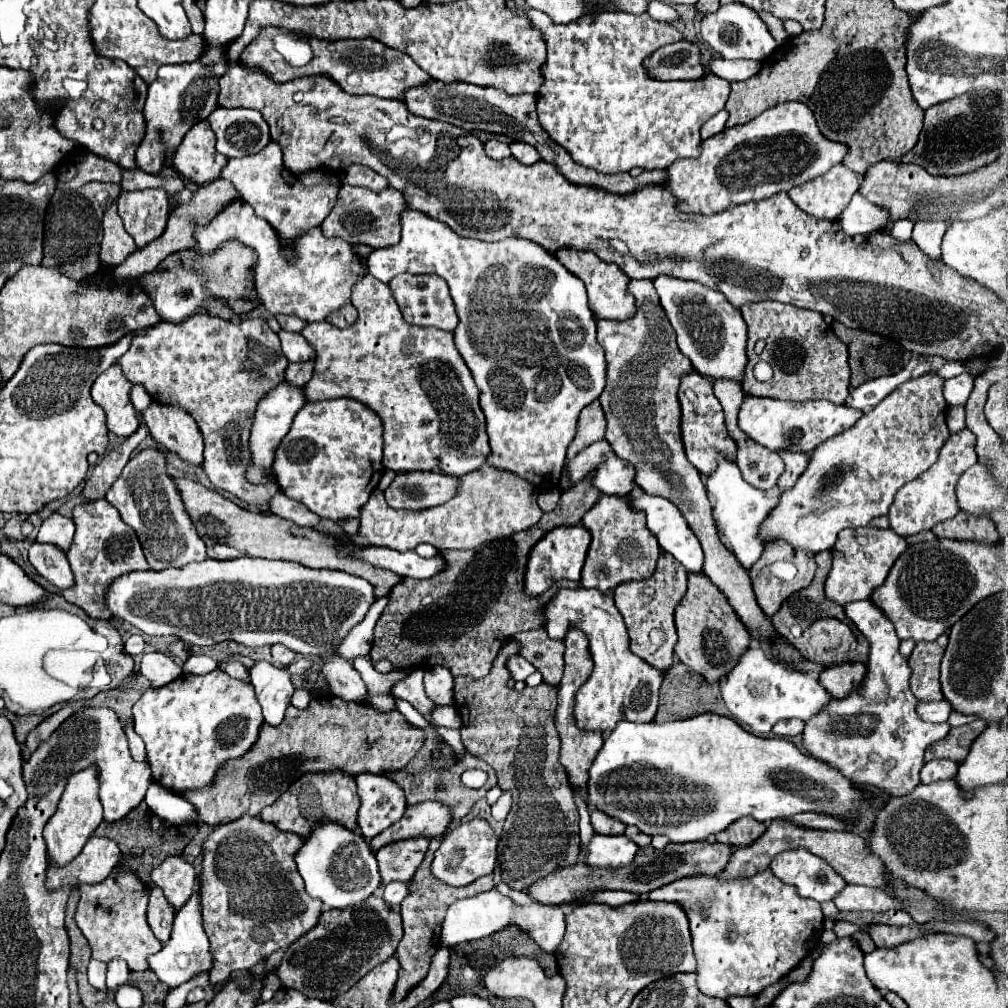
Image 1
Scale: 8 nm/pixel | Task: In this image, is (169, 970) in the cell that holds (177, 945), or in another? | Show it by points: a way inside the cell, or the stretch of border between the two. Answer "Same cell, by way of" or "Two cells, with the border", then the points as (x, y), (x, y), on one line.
Same cell, by way of (170, 961)

